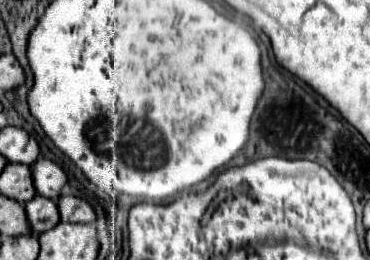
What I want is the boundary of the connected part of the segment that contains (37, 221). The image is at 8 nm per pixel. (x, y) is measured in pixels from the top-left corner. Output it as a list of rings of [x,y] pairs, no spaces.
[[[35,195],[31,201],[25,203],[25,211],[27,211],[27,219],[31,223],[33,235],[39,235],[59,223],[59,211],[57,211],[57,205],[53,199]]]

